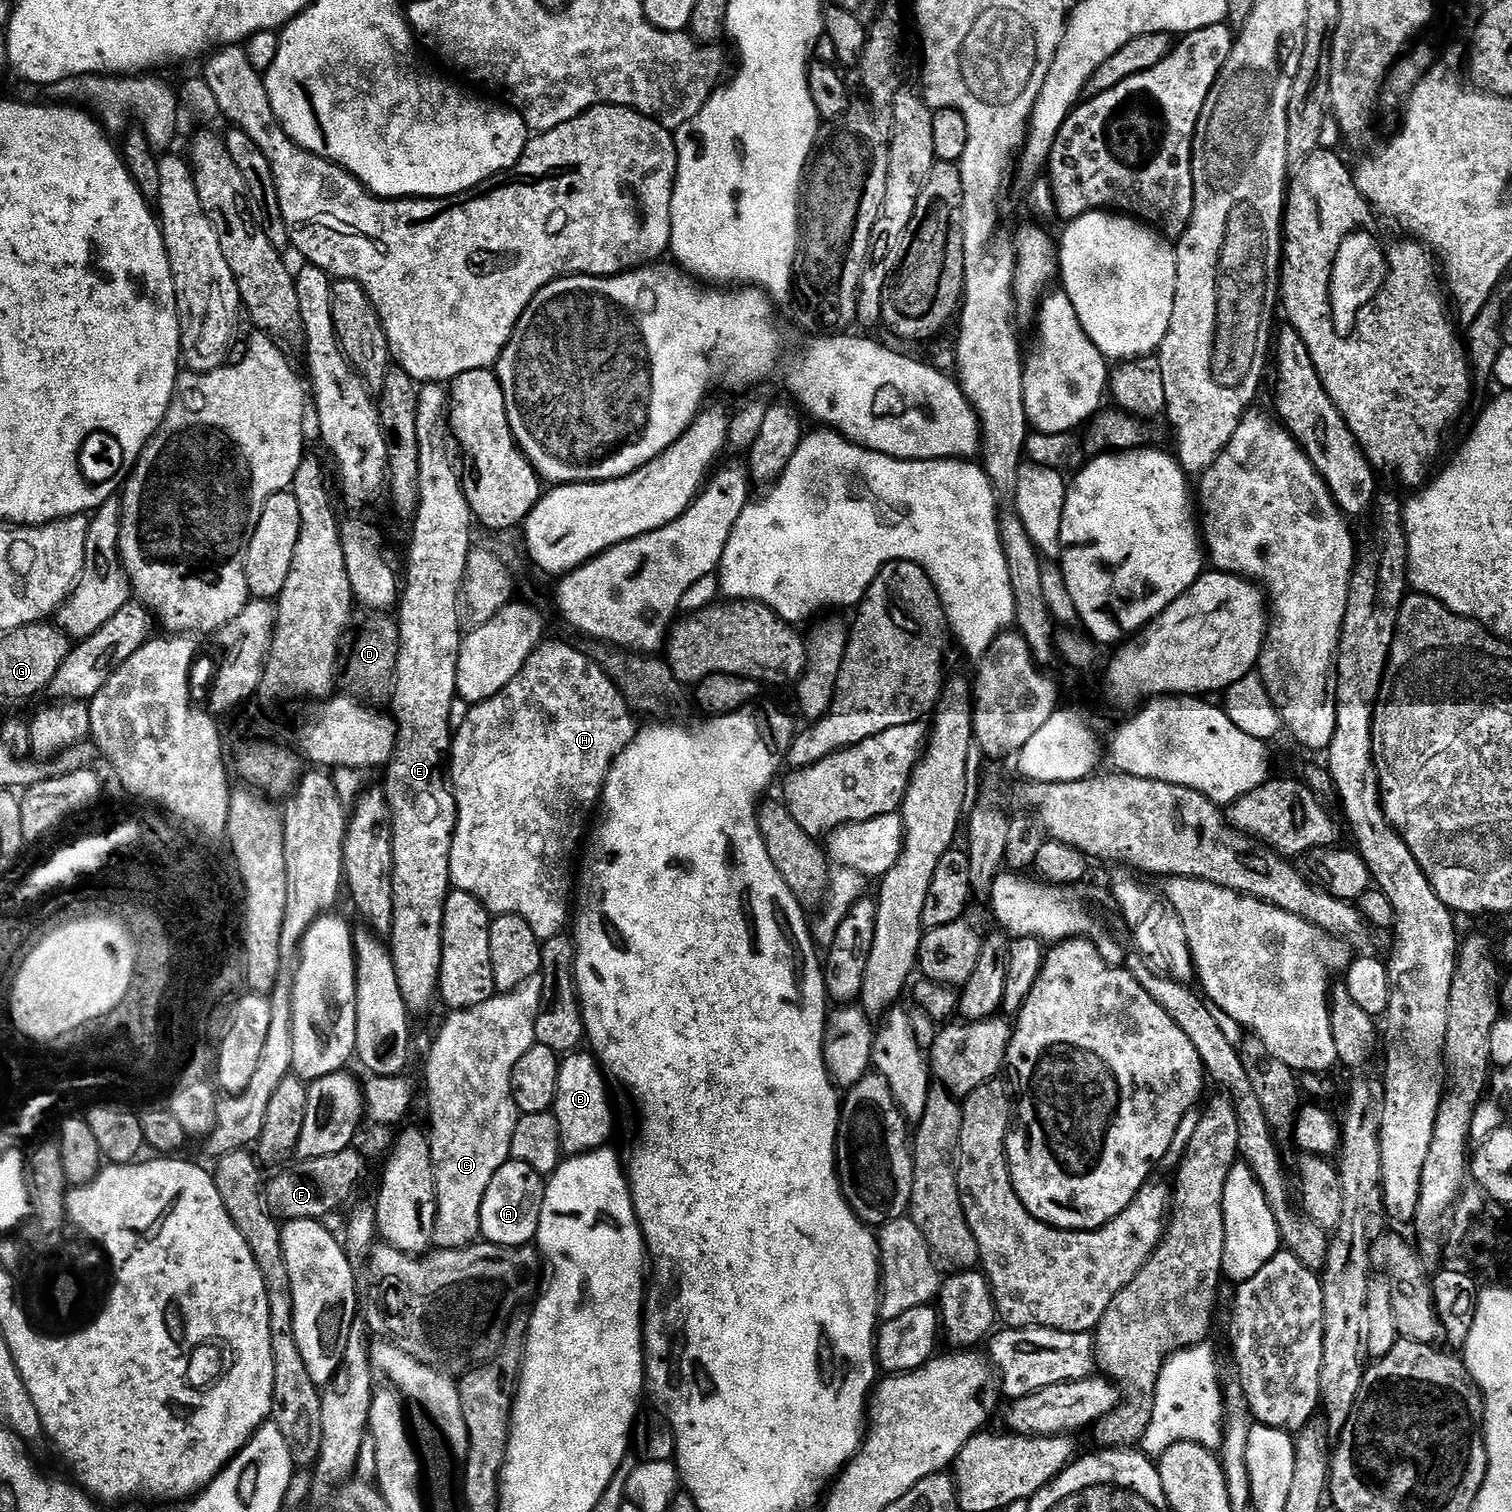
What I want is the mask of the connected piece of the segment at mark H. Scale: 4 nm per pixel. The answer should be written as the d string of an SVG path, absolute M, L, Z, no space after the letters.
M548 640L536 645L530 658L522 666L522 670L494 698L484 700L480 704L471 705L467 709L464 721L459 721L452 737L450 753L450 787L454 797L456 813L456 833L452 839L450 850L450 881L452 888L466 890L466 894L474 894L478 902L493 917L514 914L526 918L530 922L530 930L540 941L546 941L565 931L570 924L570 888L568 892L568 856L572 856L581 847L589 827L588 815L601 803L604 783L608 771L616 761L616 756L632 741L638 731L638 724L632 721L633 709L624 696L614 686L614 682L598 667L587 651L571 648L560 640Z

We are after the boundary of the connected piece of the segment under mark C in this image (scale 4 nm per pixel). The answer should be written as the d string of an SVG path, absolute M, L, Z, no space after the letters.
M535 976L522 986L518 986L516 992L491 996L489 1000L482 1002L482 1006L453 1011L449 1015L452 1017L441 1026L440 1033L437 1034L436 1041L432 1044L432 1053L428 1056L428 1065L424 1068L424 1076L428 1079L428 1116L432 1119L430 1139L432 1141L432 1159L436 1166L436 1225L432 1235L432 1242L436 1248L466 1248L469 1244L477 1243L480 1236L482 1198L486 1198L486 1186L490 1186L490 1178L494 1178L494 1174L498 1174L500 1167L512 1155L510 1142L514 1138L514 1126L518 1119L518 1109L512 1097L512 1071L518 1058L522 1058L522 1054L526 1054L526 1050L530 1050L532 1045L536 1043L535 1020L539 1014L542 994L543 982L540 976Z

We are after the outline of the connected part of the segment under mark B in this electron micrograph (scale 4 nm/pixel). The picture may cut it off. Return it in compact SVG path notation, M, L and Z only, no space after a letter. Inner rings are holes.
M575 1050L567 1053L561 1059L560 1062L560 1073L558 1074L558 1094L556 1095L556 1103L554 1105L554 1111L556 1117L558 1118L558 1130L560 1131L560 1147L562 1149L563 1155L565 1157L570 1156L583 1156L585 1152L594 1152L598 1148L605 1147L609 1143L608 1140L612 1136L612 1104L608 1101L608 1088L604 1085L604 1080L606 1081L605 1073L602 1071L602 1065L599 1060L596 1059L595 1055L591 1051L585 1050Z

